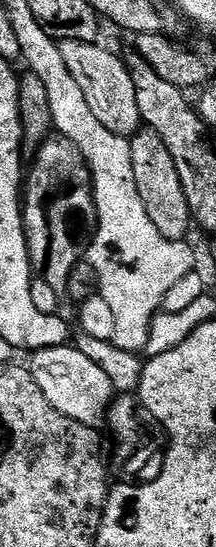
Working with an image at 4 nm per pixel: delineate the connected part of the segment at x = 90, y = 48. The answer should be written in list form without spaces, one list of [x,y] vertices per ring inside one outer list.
[[[63,40],[60,43],[62,61],[66,61],[66,69],[70,69],[70,77],[78,81],[78,89],[82,89],[82,97],[86,97],[86,105],[90,105],[90,113],[98,117],[98,125],[102,125],[114,135],[131,137],[141,130],[138,99],[134,93],[132,78],[123,58],[119,59],[112,51],[100,47],[99,42]]]

